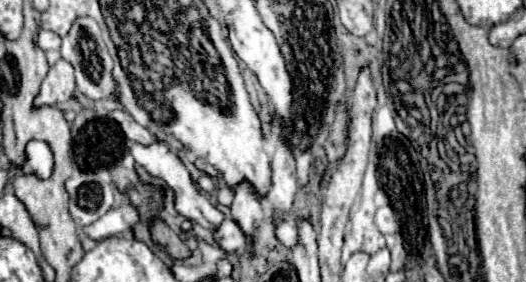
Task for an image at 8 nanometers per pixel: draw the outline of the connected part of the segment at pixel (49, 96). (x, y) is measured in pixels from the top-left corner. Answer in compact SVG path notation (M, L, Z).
M61 59L49 69L49 73L41 85L41 91L37 93L37 97L33 101L33 107L57 105L57 103L69 101L73 91L75 91L73 67L71 67L71 63Z

